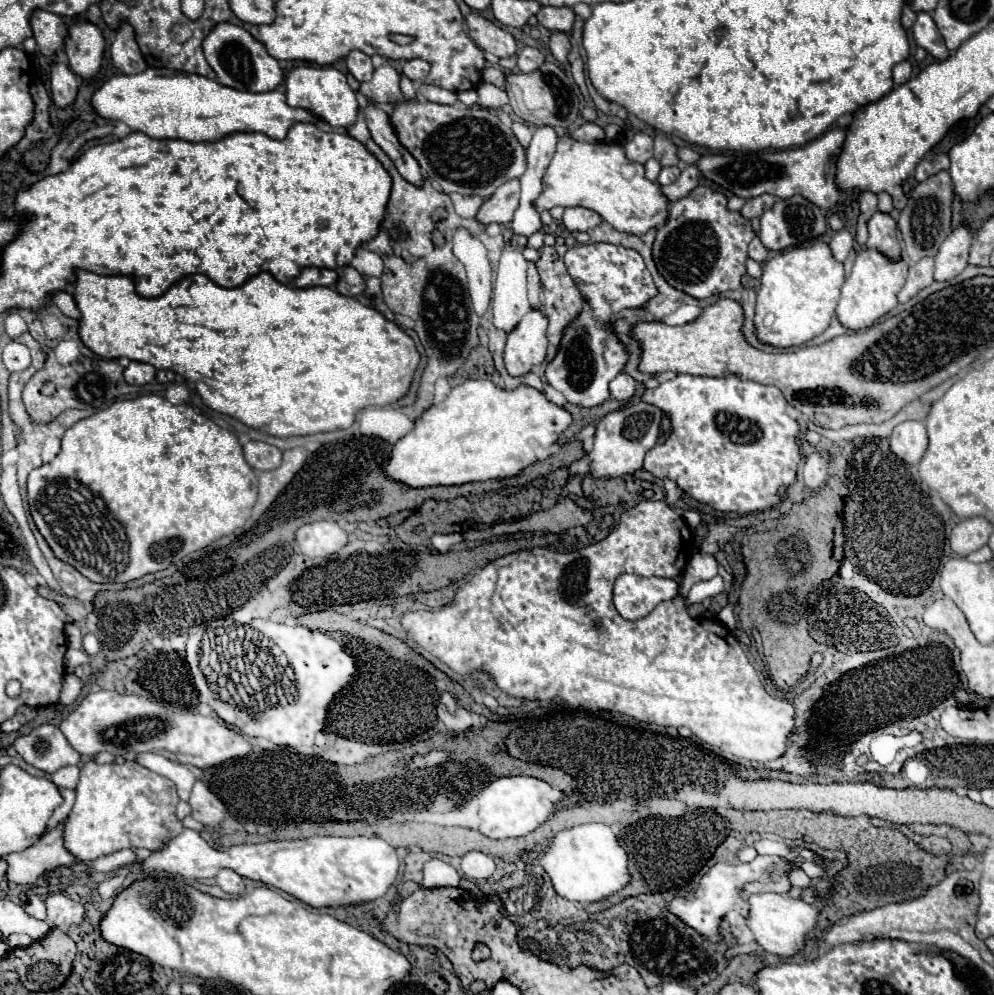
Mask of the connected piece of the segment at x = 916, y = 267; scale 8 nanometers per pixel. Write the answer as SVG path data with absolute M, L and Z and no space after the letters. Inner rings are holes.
M925 256L923 260L911 264L909 268L909 276L907 282L903 286L903 290L899 292L899 302L907 302L911 300L919 290L927 288L933 282L933 258Z

